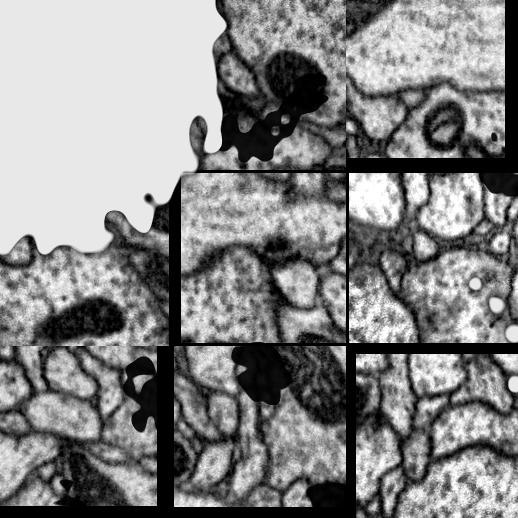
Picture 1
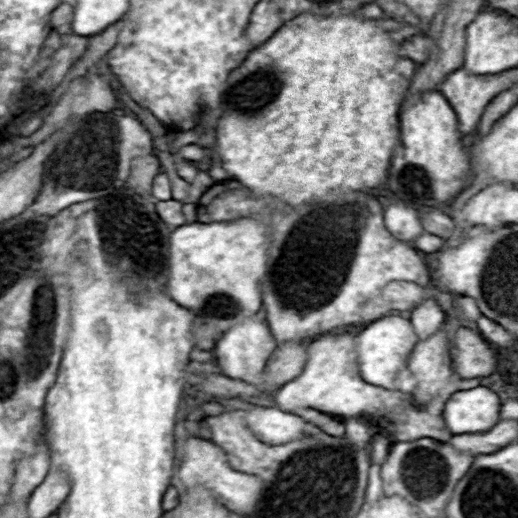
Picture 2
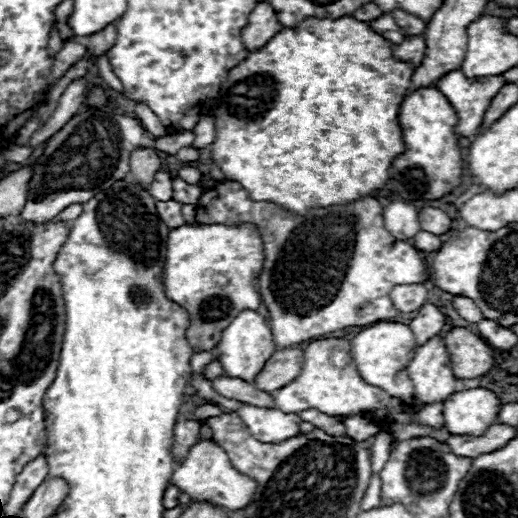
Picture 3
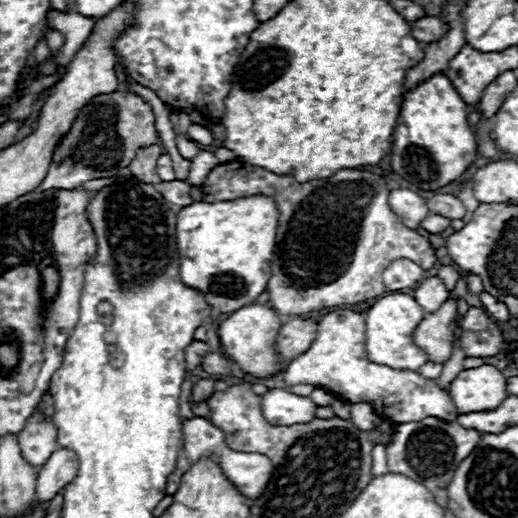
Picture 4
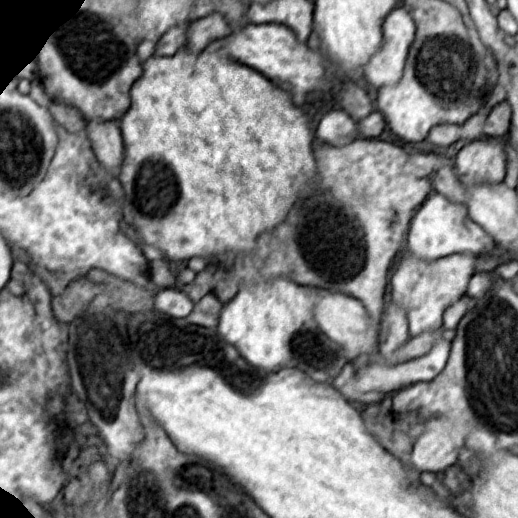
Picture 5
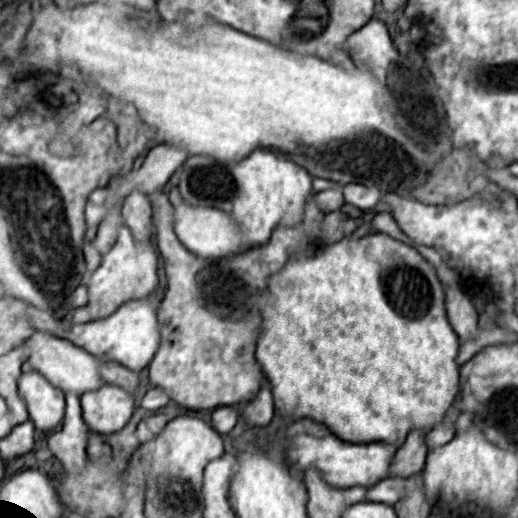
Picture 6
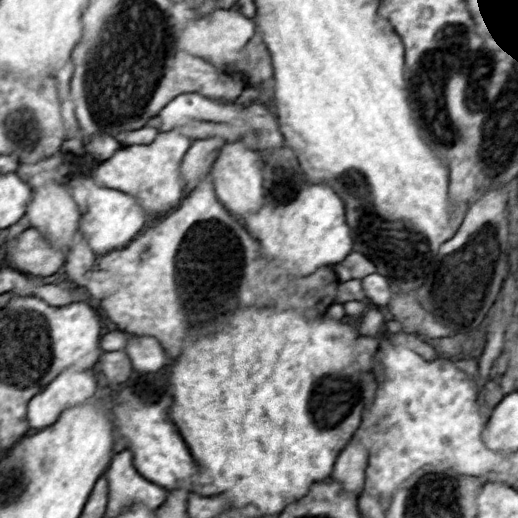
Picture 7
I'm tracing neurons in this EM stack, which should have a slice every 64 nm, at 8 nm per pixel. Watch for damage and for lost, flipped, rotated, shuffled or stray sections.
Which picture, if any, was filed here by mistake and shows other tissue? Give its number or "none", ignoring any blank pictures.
none

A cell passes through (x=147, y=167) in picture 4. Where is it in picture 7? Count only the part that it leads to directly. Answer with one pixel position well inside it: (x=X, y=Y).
(x=405, y=308)

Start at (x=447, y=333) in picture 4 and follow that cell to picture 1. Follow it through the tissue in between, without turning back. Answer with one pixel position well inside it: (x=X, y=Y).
(x=59, y=413)

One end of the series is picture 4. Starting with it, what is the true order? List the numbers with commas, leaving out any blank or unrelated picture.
4, 2, 3, 7, 5, 6, 1

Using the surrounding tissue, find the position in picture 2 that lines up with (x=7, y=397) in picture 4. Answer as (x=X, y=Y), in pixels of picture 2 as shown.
(x=2, y=416)

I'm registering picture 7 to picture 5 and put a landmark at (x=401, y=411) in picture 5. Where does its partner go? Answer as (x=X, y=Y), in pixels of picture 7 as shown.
(x=237, y=80)

